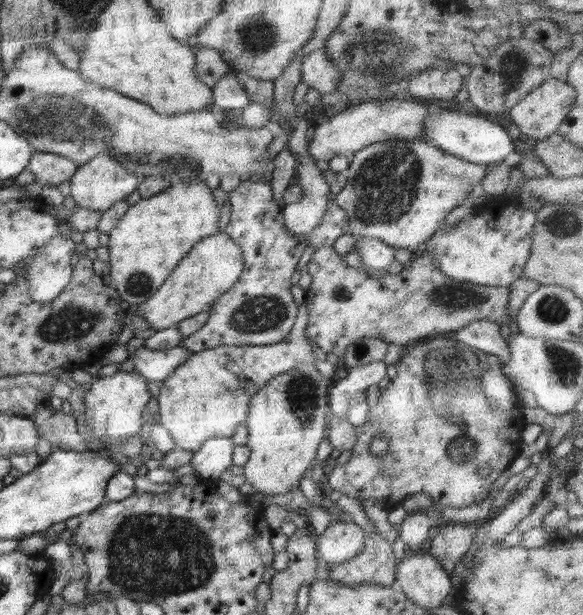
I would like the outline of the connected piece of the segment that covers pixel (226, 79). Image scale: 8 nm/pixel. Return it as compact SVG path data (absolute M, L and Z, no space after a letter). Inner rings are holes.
M228 74L217 81L212 89L212 102L223 108L228 114L231 110L245 108L250 103L243 83L232 74Z

